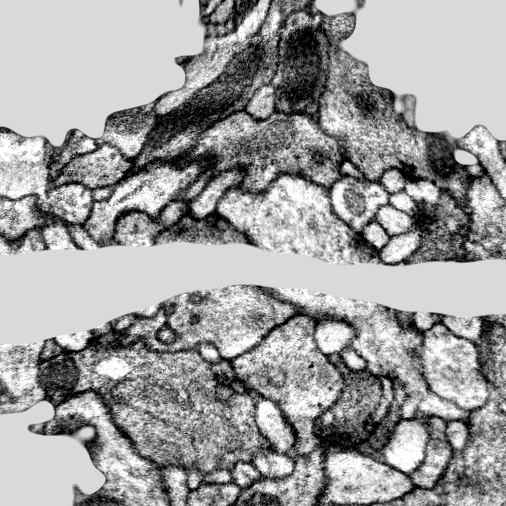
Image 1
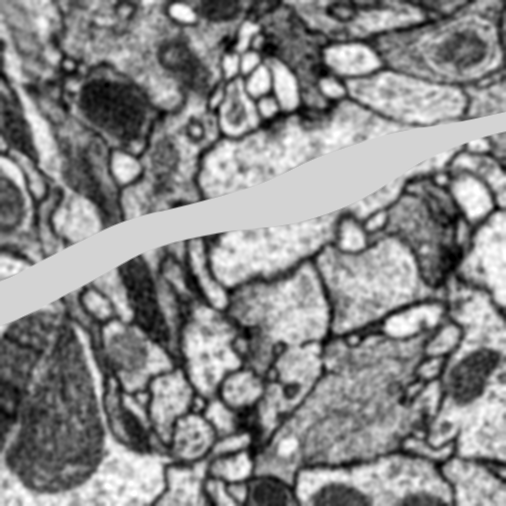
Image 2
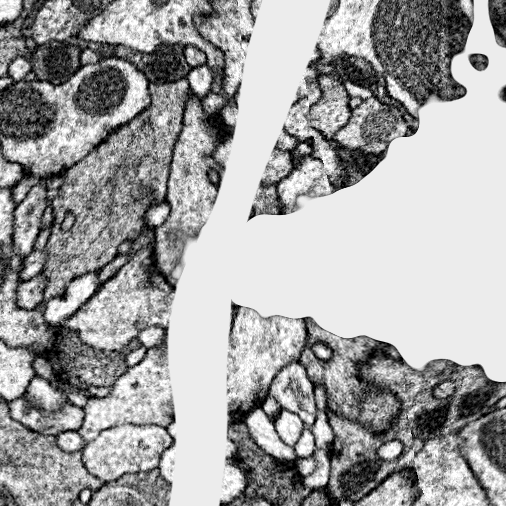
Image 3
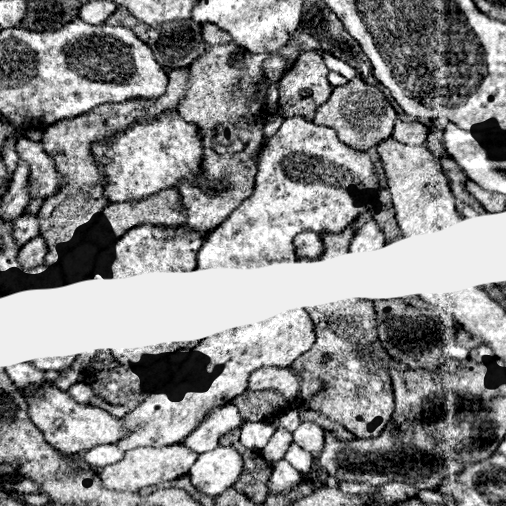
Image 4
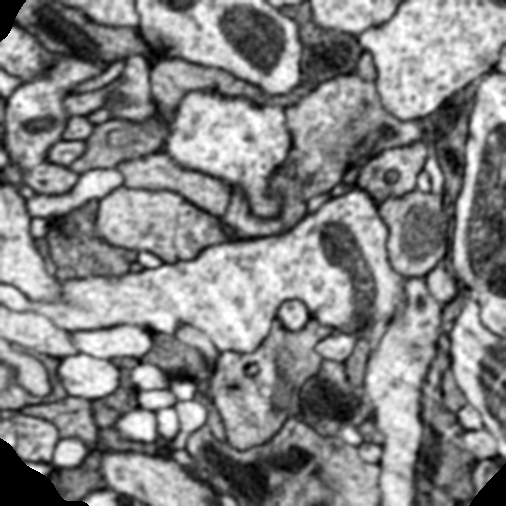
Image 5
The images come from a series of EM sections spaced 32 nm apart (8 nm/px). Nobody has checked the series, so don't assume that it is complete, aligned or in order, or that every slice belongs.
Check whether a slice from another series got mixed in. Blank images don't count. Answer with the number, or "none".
none

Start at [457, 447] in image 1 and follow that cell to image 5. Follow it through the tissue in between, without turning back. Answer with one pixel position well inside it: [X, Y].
[12, 299]

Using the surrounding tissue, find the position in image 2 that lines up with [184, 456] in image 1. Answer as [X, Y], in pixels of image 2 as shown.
[392, 430]

